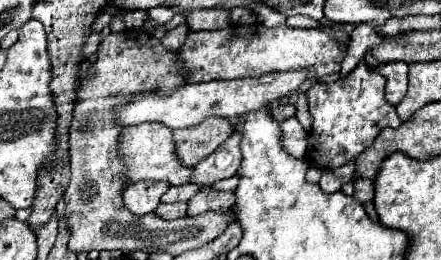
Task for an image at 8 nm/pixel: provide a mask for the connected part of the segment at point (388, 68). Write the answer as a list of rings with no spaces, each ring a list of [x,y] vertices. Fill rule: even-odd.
[[[370,49],[366,51],[366,63],[376,69],[382,77],[386,77],[386,101],[398,105],[408,89],[408,65],[406,63],[378,63]]]

